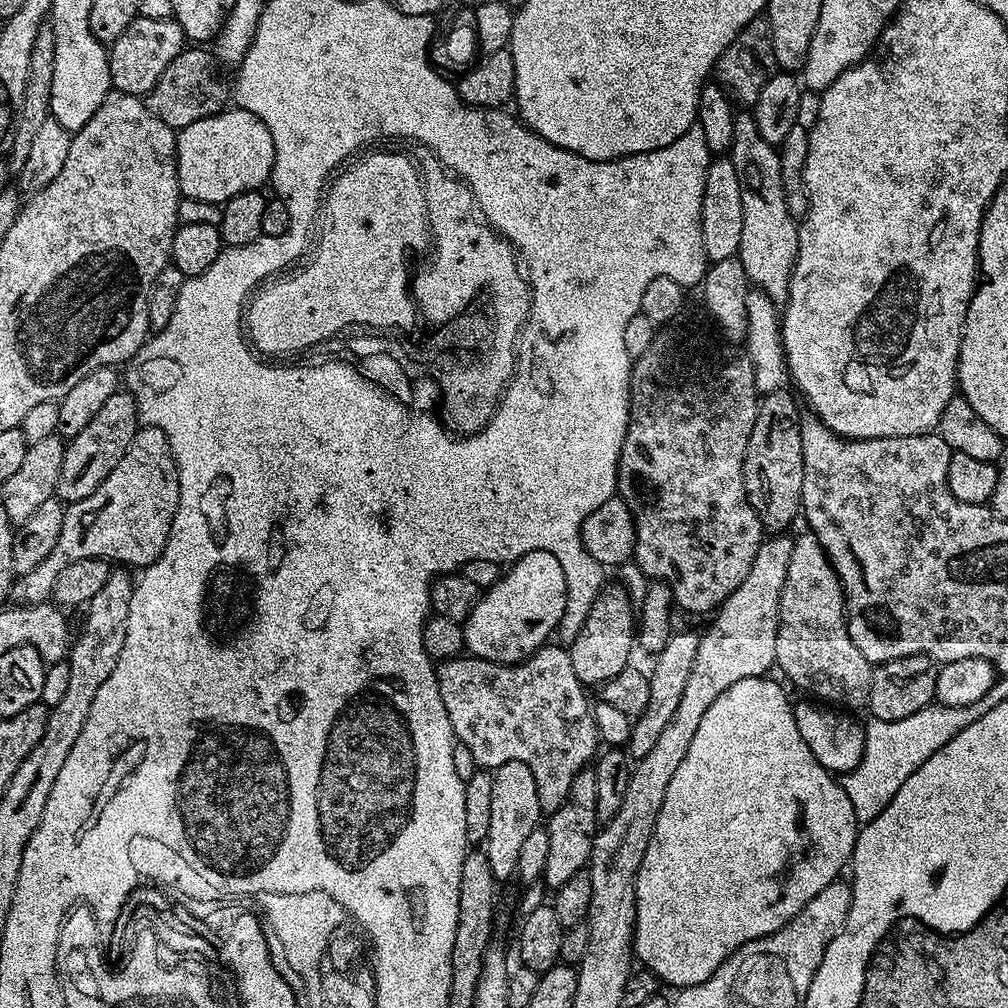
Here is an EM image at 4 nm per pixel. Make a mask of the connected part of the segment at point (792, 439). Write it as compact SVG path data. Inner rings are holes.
M783 387L761 395L758 418L754 418L754 430L750 430L744 459L744 485L748 501L750 506L754 506L760 524L772 534L788 530L792 519L802 512L802 411L796 405L797 397L792 397L788 391L787 387Z

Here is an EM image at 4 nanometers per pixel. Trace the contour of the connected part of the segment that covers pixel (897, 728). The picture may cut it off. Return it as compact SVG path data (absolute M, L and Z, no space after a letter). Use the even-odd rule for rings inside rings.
M984 700L984 704L970 702L970 705L972 708L945 708L944 705L933 702L918 710L918 714L910 714L910 718L898 718L894 722L869 719L868 724L863 725L862 758L858 766L854 766L854 770L839 777L840 785L846 790L846 798L850 798L850 806L854 806L854 814L861 825L878 818L878 814L882 814L882 810L890 806L894 794L902 790L902 782L906 782L906 778L910 778L910 774L914 774L914 770L918 770L918 766L922 766L922 762L930 758L930 754L942 750L942 746L946 746L946 742L950 742L954 734L970 726L970 722L978 722L978 718L994 710L988 700Z

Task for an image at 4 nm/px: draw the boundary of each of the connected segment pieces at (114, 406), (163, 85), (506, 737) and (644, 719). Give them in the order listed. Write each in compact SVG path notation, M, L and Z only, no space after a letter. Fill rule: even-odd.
M118 390L106 398L106 403L98 409L98 414L86 422L86 427L77 436L65 443L62 470L58 473L56 496L61 501L73 504L82 498L90 498L102 482L106 482L106 474L122 462L126 450L130 450L130 442L134 442L134 434L138 427L136 399L127 390Z
M186 46L162 70L162 78L146 93L144 101L154 118L162 118L166 126L179 130L198 122L202 118L212 116L216 112L225 111L230 100L230 88L224 85L222 77L216 73L218 67L213 53L204 46Z
M549 642L519 664L499 664L461 654L455 660L443 661L436 669L436 677L446 714L450 714L452 732L458 743L474 754L477 766L495 770L498 766L506 766L506 762L526 762L536 779L541 813L557 812L567 804L578 774L597 759L601 747L600 732L584 693L587 692L585 685L580 683L578 674L574 674L567 647Z
M676 630L666 642L666 646L662 646L662 650L655 653L656 665L647 673L650 686L649 702L639 716L631 721L632 733L629 734L628 745L626 745L626 751L633 761L646 758L646 754L650 754L650 749L654 747L658 734L662 734L664 727L670 723L674 710L678 710L678 701L682 699L682 694L686 691L690 670L694 670L694 660L698 658L700 638L699 631Z

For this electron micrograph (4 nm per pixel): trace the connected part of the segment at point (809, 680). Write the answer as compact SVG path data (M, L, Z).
M807 530L801 532L800 537L797 535L793 539L790 562L786 566L786 578L782 586L775 667L781 668L802 691L809 692L812 696L821 696L824 699L821 701L829 705L843 706L845 709L863 709L870 698L874 666L865 658L864 651L848 633L848 618L844 610L844 588L840 584L838 574L833 570L816 535Z

